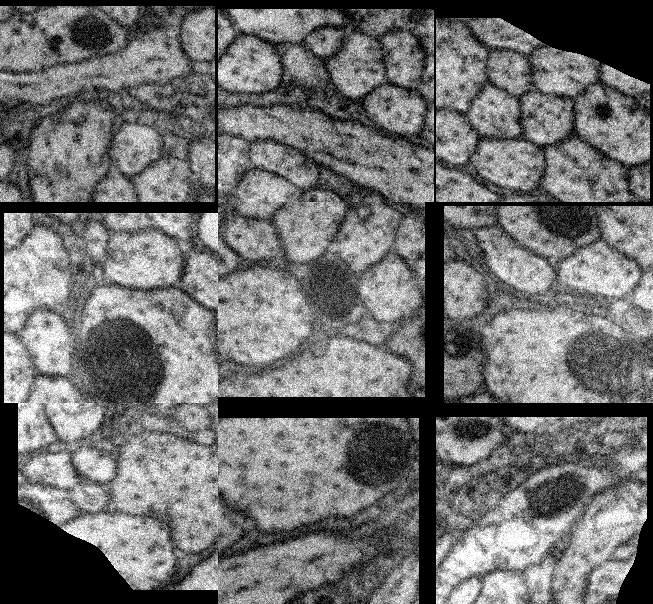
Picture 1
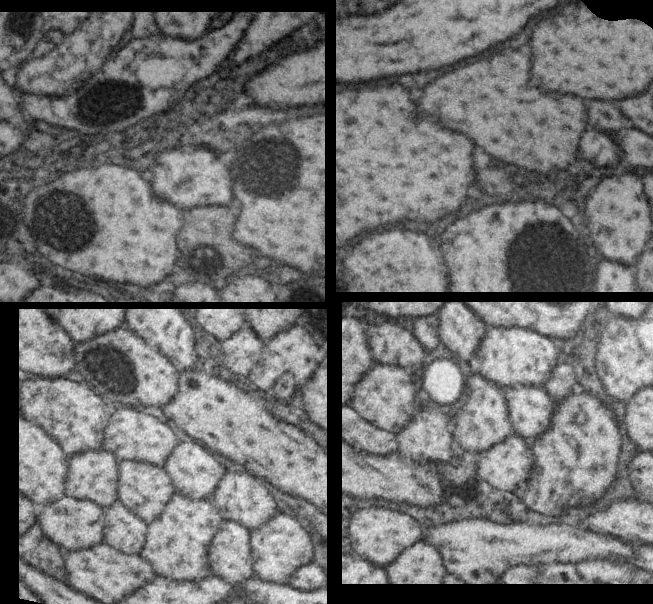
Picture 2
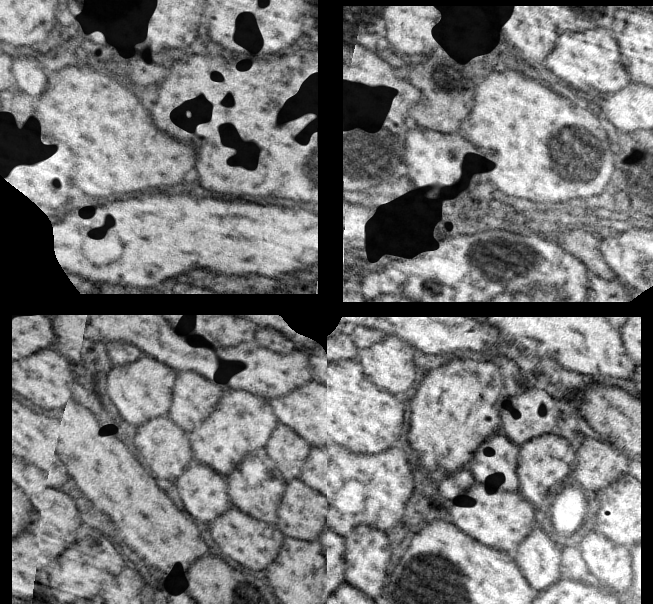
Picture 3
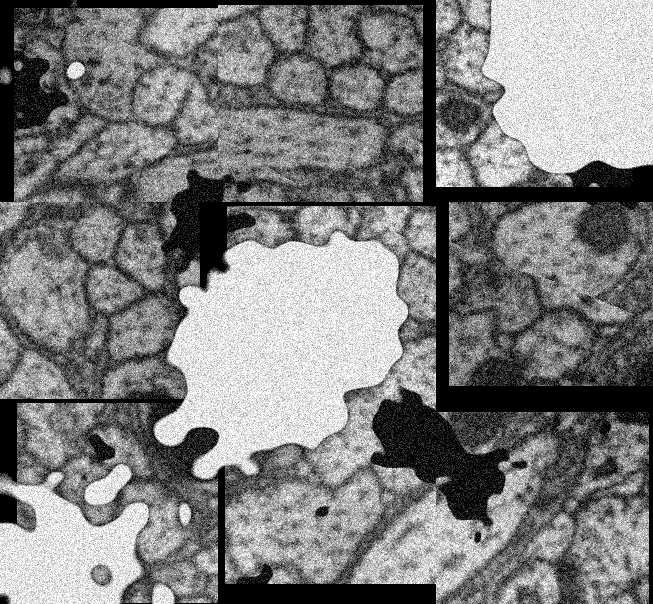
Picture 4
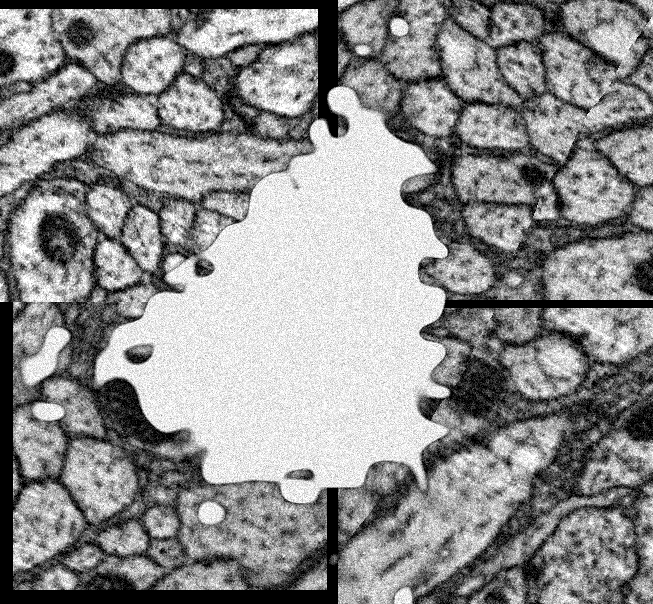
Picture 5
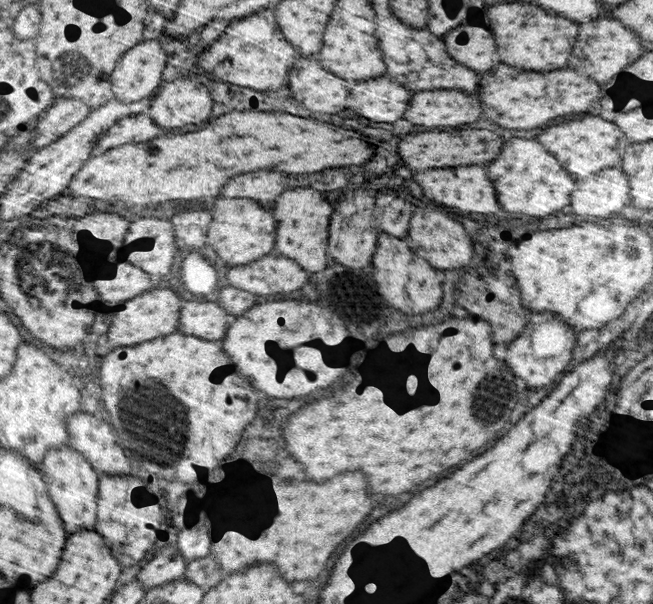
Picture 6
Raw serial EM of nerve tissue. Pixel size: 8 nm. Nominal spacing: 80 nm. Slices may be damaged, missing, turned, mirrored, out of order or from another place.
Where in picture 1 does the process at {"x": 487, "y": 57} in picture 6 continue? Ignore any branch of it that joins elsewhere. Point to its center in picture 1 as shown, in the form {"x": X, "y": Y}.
{"x": 544, "y": 120}

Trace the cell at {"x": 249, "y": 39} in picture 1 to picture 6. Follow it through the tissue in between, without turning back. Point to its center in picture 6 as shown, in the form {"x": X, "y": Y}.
{"x": 176, "y": 103}

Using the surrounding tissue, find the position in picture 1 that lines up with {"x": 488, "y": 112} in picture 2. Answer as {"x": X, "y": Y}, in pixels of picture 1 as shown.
{"x": 217, "y": 486}

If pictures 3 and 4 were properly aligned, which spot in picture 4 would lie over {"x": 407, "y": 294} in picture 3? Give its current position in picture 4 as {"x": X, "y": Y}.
{"x": 596, "y": 492}

